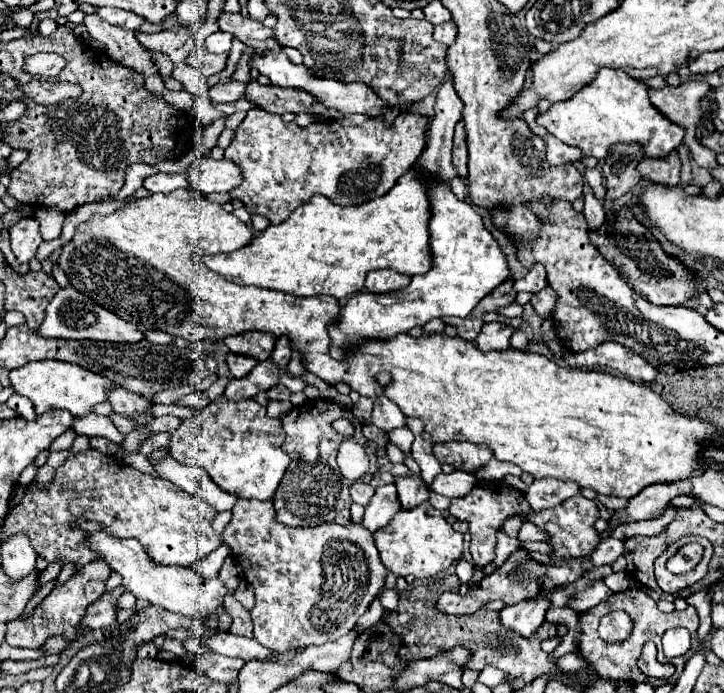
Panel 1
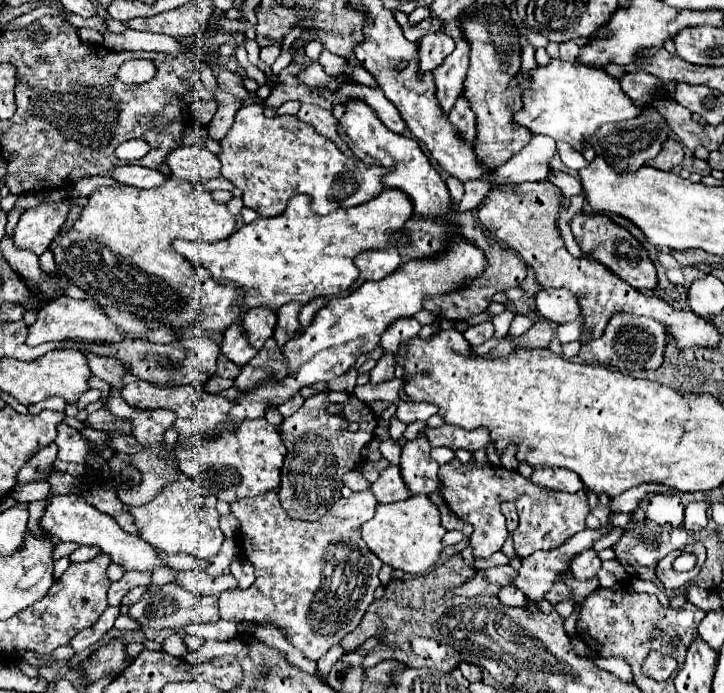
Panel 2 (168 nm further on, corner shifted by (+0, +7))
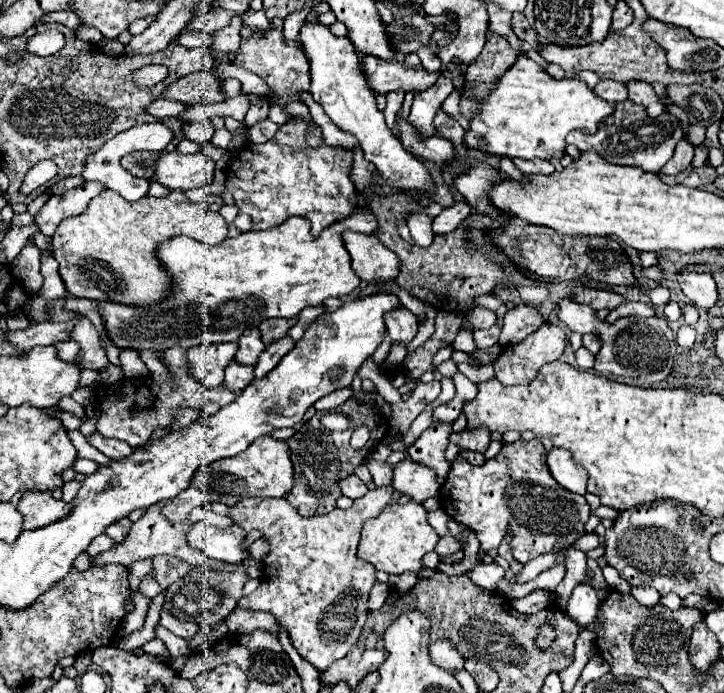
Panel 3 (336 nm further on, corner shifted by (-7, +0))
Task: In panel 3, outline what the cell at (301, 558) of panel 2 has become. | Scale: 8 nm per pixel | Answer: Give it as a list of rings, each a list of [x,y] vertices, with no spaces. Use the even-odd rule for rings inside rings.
[[[384,486],[370,490],[366,496],[356,498],[352,508],[348,510],[332,510],[324,516],[312,516],[302,518],[286,498],[268,498],[268,500],[240,500],[240,504],[232,506],[230,516],[236,520],[236,524],[242,530],[260,530],[262,538],[270,544],[270,552],[262,558],[262,580],[260,586],[250,594],[244,596],[236,608],[242,610],[262,610],[276,616],[276,620],[282,624],[282,628],[288,630],[288,636],[296,648],[296,652],[314,664],[320,672],[324,672],[330,664],[344,658],[350,648],[360,638],[360,632],[366,622],[368,614],[368,596],[376,582],[376,568],[356,556],[356,548],[360,542],[360,532],[364,526],[364,520],[376,518],[386,504],[392,502],[394,488]]]

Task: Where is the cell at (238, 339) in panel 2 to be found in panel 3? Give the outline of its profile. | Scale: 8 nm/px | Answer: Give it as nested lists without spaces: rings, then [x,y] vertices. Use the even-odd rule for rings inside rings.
[[[248,328],[248,332],[244,332],[238,340],[238,352],[236,352],[236,362],[240,364],[248,364],[254,366],[260,358],[260,354],[264,352],[264,342],[260,338],[260,330],[258,328]]]

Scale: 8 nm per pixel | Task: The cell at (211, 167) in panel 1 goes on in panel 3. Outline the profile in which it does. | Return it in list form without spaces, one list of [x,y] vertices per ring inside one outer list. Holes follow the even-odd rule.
[[[166,152],[156,162],[154,180],[170,190],[202,188],[214,180],[214,162],[204,152]]]

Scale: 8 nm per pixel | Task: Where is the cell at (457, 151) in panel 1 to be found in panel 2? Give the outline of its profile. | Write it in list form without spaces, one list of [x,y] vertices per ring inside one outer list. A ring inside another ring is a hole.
[[[463,93],[457,99],[457,103],[453,105],[453,109],[449,111],[449,121],[459,129],[459,133],[463,135],[465,141],[469,141],[469,143],[475,141],[475,113],[471,111],[471,105]]]

